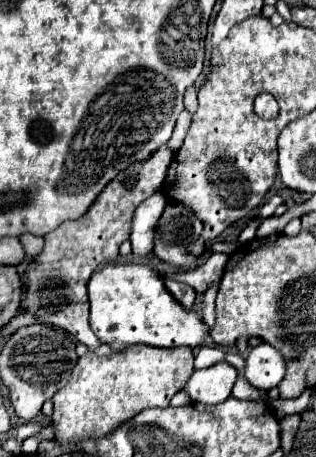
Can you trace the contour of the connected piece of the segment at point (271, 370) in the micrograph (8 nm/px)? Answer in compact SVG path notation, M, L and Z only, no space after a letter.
M265 342L255 346L247 356L245 376L259 390L275 388L285 378L285 372L287 364L283 354Z

